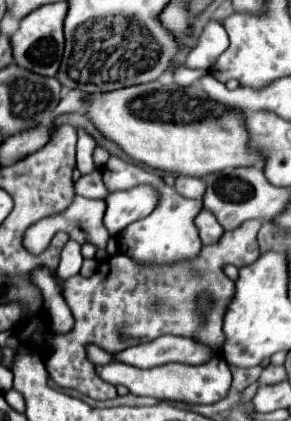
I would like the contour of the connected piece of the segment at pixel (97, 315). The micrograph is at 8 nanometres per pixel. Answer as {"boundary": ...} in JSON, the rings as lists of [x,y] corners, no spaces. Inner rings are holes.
{"boundary":[[[247,220],[237,230],[225,232],[221,236],[221,242],[205,246],[199,258],[191,262],[173,266],[137,266],[129,256],[115,254],[101,266],[101,270],[97,270],[89,278],[77,274],[73,276],[73,280],[57,280],[61,296],[65,298],[75,318],[73,328],[65,334],[55,334],[47,324],[41,324],[37,332],[25,342],[47,352],[45,366],[57,386],[79,390],[81,394],[95,400],[115,398],[117,392],[115,386],[99,378],[95,364],[87,358],[87,344],[95,344],[109,354],[117,354],[139,342],[151,342],[163,334],[173,334],[195,336],[215,352],[221,352],[225,344],[223,316],[235,296],[235,282],[227,278],[223,268],[227,264],[253,264],[259,258],[259,228],[259,220]],[[203,290],[209,290],[209,294],[213,296],[213,304],[205,314],[205,324],[201,322],[195,306],[195,298]]]}

